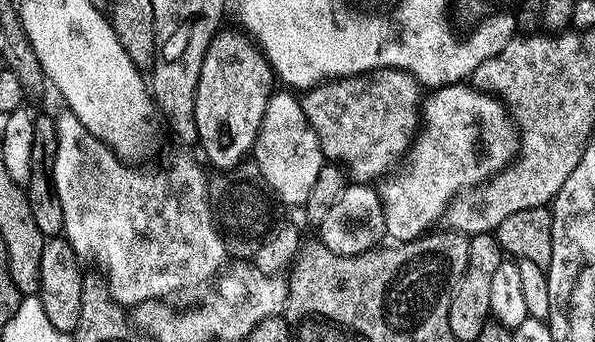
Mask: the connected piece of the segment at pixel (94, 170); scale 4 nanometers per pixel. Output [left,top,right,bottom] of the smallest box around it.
[52,108,226,308]

